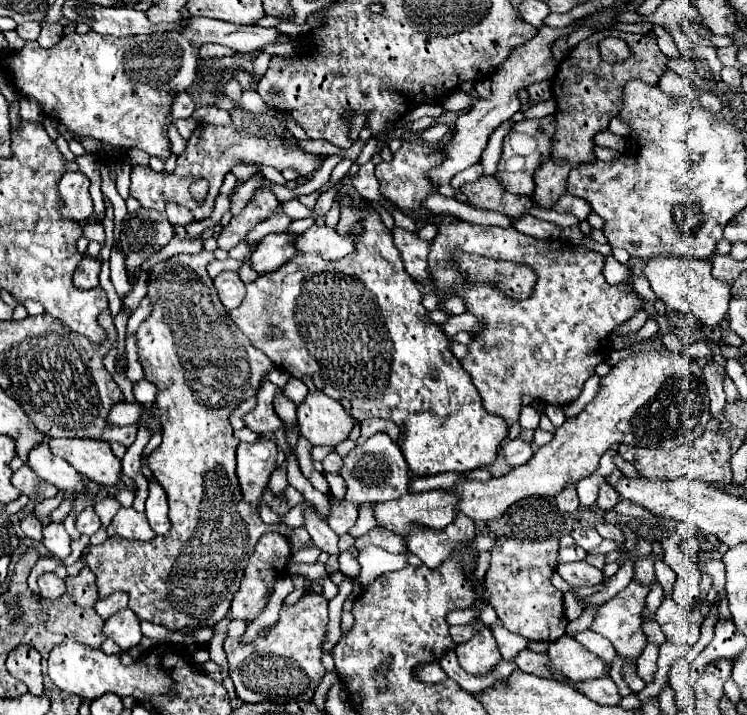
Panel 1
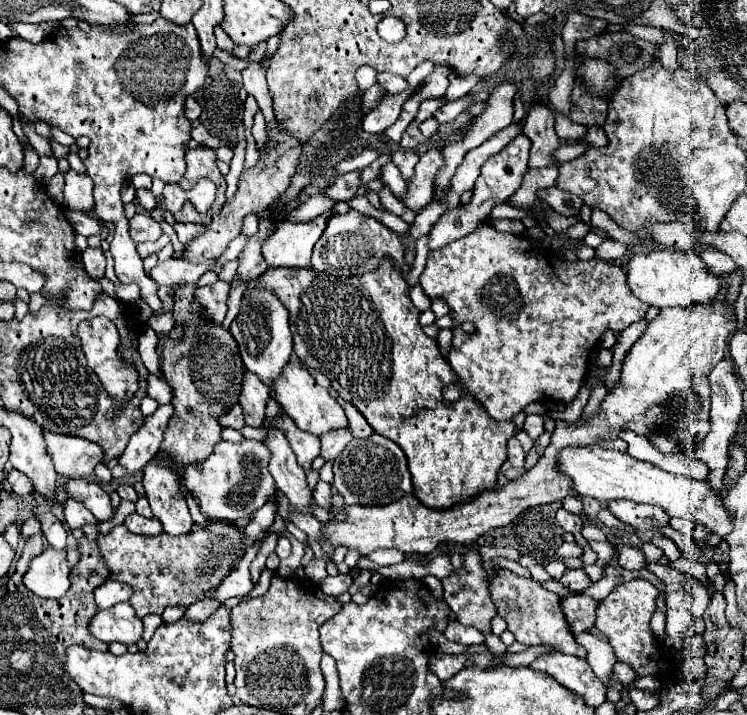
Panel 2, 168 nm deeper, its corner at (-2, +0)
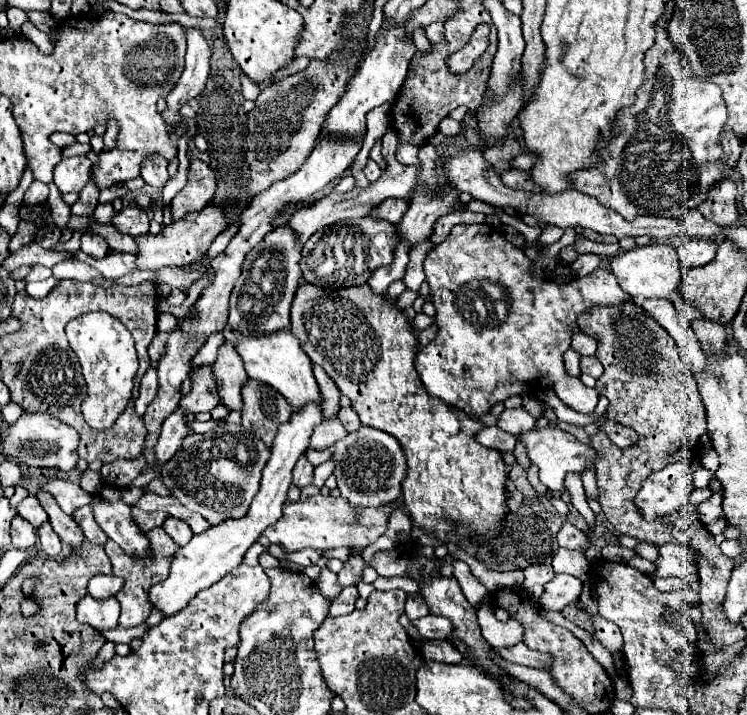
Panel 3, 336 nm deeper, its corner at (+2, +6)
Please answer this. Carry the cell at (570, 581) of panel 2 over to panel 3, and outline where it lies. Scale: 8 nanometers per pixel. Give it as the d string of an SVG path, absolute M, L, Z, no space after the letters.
M557 574L553 580L545 584L545 592L541 596L541 604L545 610L563 610L567 604L579 600L583 582L569 574Z

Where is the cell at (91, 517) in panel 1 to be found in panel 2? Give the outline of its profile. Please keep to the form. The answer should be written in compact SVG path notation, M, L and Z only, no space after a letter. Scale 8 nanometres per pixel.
M71 498L65 504L65 520L67 520L69 528L83 528L85 524L97 524L95 516L91 516L91 512L85 508L85 504L71 500Z

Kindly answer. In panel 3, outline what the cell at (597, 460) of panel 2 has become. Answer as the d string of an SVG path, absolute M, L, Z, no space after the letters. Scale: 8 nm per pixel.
M545 426L545 428L527 430L527 432L519 434L517 440L523 442L523 446L527 450L527 458L531 460L531 464L539 468L541 482L553 492L565 490L563 488L563 480L565 480L567 472L583 472L585 468L589 468L595 462L595 456L597 456L595 448L589 448L589 446L581 444L573 434L563 432L557 426Z

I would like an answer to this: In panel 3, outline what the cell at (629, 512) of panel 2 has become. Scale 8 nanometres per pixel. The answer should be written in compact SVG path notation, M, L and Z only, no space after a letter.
M679 460L665 466L661 472L653 472L647 482L643 482L635 506L647 520L675 512L691 500L695 490L693 472L701 466L701 462L693 464L689 460Z

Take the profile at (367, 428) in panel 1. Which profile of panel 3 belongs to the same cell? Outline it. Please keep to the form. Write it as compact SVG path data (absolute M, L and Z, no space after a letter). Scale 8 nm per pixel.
M341 408L341 412L339 412L339 420L343 422L347 434L353 434L353 432L357 432L357 430L361 428L359 416L357 416L357 412L355 412L353 408Z

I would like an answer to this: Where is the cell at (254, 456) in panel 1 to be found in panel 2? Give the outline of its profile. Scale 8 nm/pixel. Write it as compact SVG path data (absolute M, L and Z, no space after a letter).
M243 440L241 444L221 442L215 452L201 464L187 466L185 488L197 500L199 510L211 520L239 520L251 516L275 494L275 480L269 472L269 448L259 440Z

